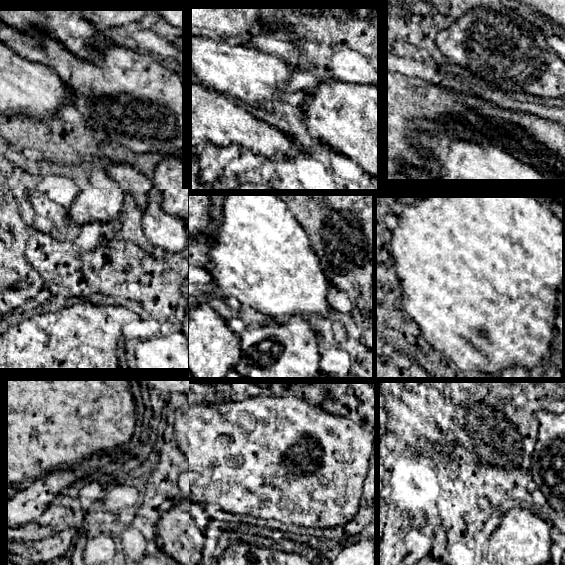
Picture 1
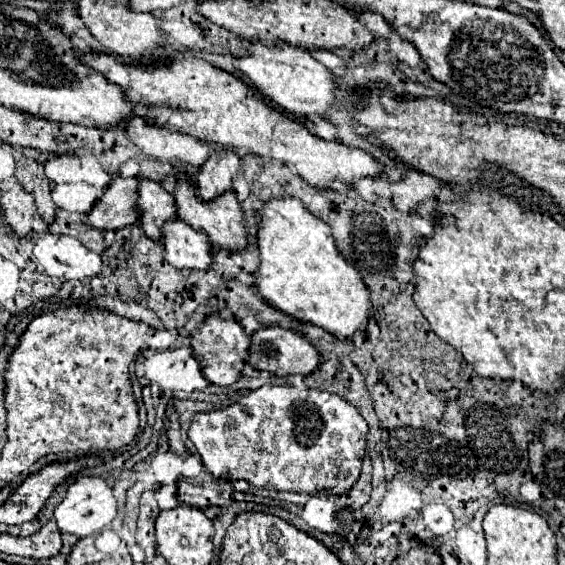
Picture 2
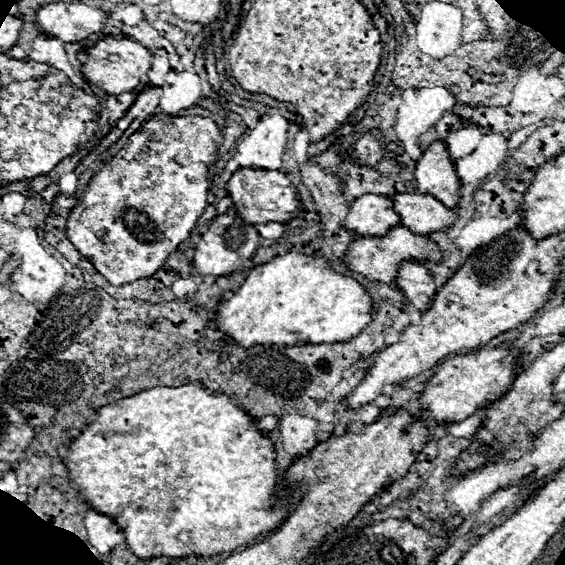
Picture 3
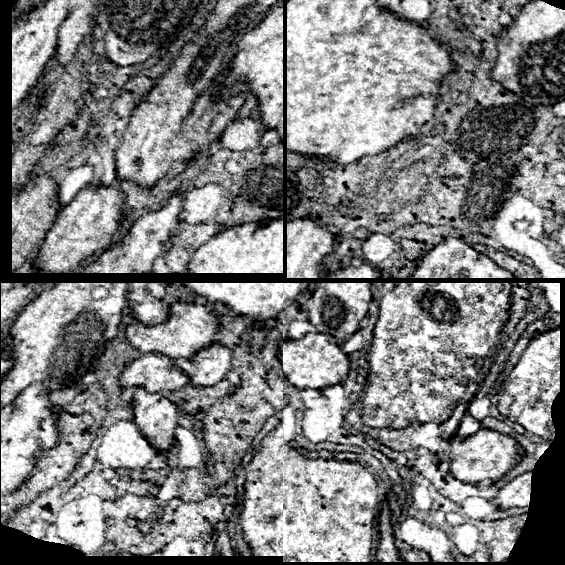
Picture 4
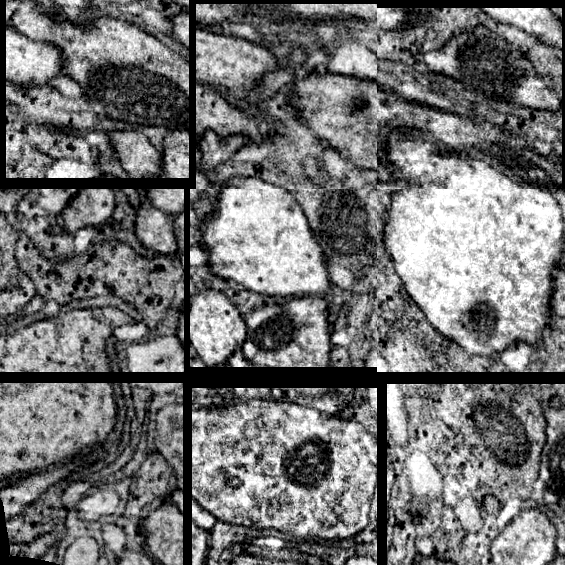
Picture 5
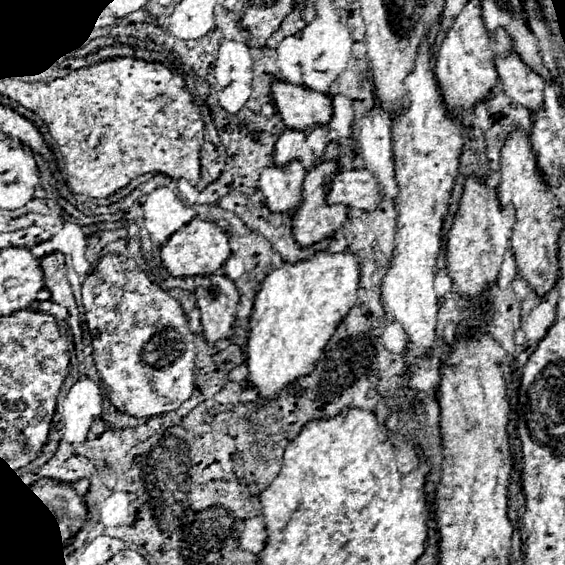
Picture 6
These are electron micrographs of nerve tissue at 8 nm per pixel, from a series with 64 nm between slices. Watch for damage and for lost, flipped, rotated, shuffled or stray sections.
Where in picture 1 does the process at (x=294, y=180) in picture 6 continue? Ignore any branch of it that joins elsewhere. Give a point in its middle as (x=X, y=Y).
(x=169, y=232)

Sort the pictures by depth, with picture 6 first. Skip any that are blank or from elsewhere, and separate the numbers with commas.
6, 2, 3, 4, 1, 5

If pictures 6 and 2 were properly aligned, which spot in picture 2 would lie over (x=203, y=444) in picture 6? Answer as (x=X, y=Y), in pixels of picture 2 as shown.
(x=407, y=412)

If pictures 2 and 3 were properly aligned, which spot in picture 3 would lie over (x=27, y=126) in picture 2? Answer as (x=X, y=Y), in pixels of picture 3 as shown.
(x=549, y=146)

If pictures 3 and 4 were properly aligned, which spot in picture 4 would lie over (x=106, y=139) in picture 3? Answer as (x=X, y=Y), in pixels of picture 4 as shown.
(x=481, y=379)

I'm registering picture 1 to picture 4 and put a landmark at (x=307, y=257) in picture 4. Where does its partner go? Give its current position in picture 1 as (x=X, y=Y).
(x=303, y=302)

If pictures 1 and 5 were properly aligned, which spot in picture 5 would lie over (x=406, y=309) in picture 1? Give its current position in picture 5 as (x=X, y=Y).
(x=409, y=295)

